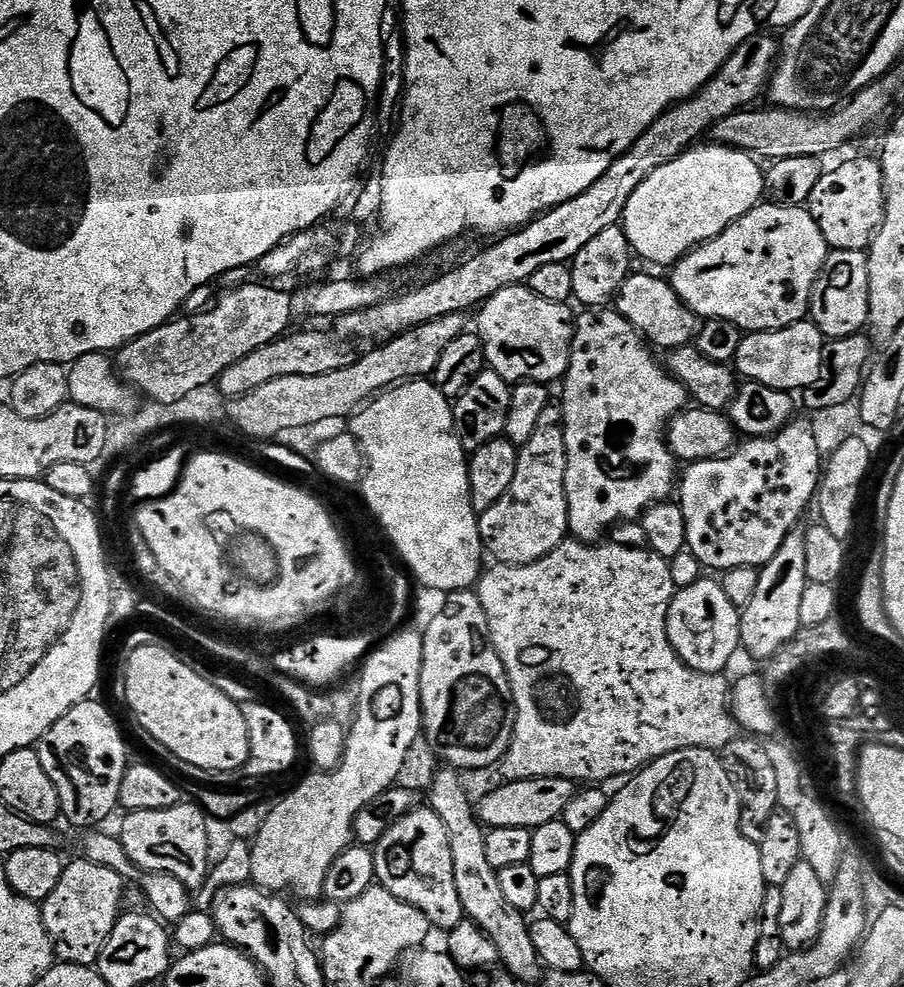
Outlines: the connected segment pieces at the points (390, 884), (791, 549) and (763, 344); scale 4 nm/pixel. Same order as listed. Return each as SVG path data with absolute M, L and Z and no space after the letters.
M417 807L416 811L394 822L374 846L374 855L379 887L422 910L433 929L451 930L464 921L462 898L458 898L458 886L454 886L454 862L446 826L442 826L442 818L438 818L431 807Z
M793 530L782 542L778 554L760 569L758 590L754 598L742 609L740 614L740 643L743 651L749 652L759 662L767 662L790 638L801 630L798 613L802 602L802 590L809 584L806 574L806 542L804 532Z
M808 318L773 332L750 332L740 341L734 368L745 381L796 394L818 379L825 343L818 326Z

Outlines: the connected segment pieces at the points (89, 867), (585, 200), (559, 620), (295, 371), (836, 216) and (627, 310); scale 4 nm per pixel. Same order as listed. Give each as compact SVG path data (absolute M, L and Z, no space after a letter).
M78 858L73 864L72 861L65 863L62 878L58 878L58 886L54 886L54 894L50 894L42 902L46 930L50 934L57 957L63 963L92 966L99 961L116 921L122 915L120 903L124 900L124 887L126 887L125 879L114 870L107 869L106 866L96 865L85 858Z
M757 34L751 36L746 42L742 42L742 46L738 46L738 50L734 50L734 54L730 54L728 61L716 71L712 78L701 86L699 92L694 93L687 100L678 101L664 111L637 138L634 146L627 148L613 162L610 170L606 170L606 174L602 174L602 178L598 178L598 182L594 182L594 186L590 186L582 194L570 198L570 202L562 202L557 208L551 208L548 212L543 212L541 216L525 224L523 228L517 228L501 235L497 239L500 240L497 244L492 244L489 248L484 248L481 252L474 253L465 264L460 264L457 268L452 268L449 272L442 273L437 280L432 280L429 284L422 285L421 288L412 288L409 292L402 293L401 296L393 294L388 299L378 302L376 306L351 312L345 316L335 317L335 335L344 342L349 342L348 340L373 339L372 341L376 342L392 340L398 334L402 334L414 326L422 326L426 322L434 322L438 318L446 318L450 314L468 314L471 308L472 311L479 309L484 301L491 298L494 294L498 294L498 290L509 288L515 284L524 284L530 278L530 274L534 274L534 270L538 270L541 266L550 266L550 262L558 262L559 264L571 262L578 254L578 250L582 250L582 246L587 246L594 237L602 234L602 230L610 230L610 226L620 224L623 221L626 202L630 202L630 194L634 194L634 190L638 190L638 186L642 186L642 182L651 172L656 170L658 166L662 166L666 162L681 156L682 153L687 152L689 148L693 147L701 139L699 136L703 132L705 135L715 124L722 122L722 118L747 109L753 103L751 100L763 88L765 91L769 87L774 71L774 61L778 56L778 40L777 37L775 40L772 36L775 35Z
M569 538L538 562L529 564L496 562L491 566L493 568L489 572L487 569L481 575L474 591L486 610L488 636L493 648L502 658L502 666L508 675L512 701L516 707L514 734L508 753L502 761L505 781L566 778L573 782L604 782L600 780L612 780L615 776L627 777L629 774L635 774L668 752L677 752L689 746L723 746L737 735L738 725L730 707L729 681L724 681L723 675L711 676L686 666L682 658L678 658L670 642L668 611L672 597L676 595L678 589L674 586L674 578L670 578L668 561L663 560L659 554L648 548L631 548L611 542L585 544L583 540Z
M289 331L274 343L262 346L254 350L254 354L246 354L246 358L234 362L234 366L230 366L220 375L218 381L220 393L226 398L245 396L258 390L258 386L266 386L266 382L274 382L274 378L330 374L343 364L349 363L350 355L348 356L347 350L344 349L347 347L335 335L296 331Z
M879 159L848 160L837 168L829 167L814 186L806 207L818 222L829 249L865 251L884 220L884 172Z
M638 272L629 274L626 282L622 282L614 301L615 311L620 312L622 318L626 318L626 322L630 322L630 326L634 326L653 349L689 347L696 339L698 317L685 306L682 298L678 298L667 279L659 280L648 272Z

